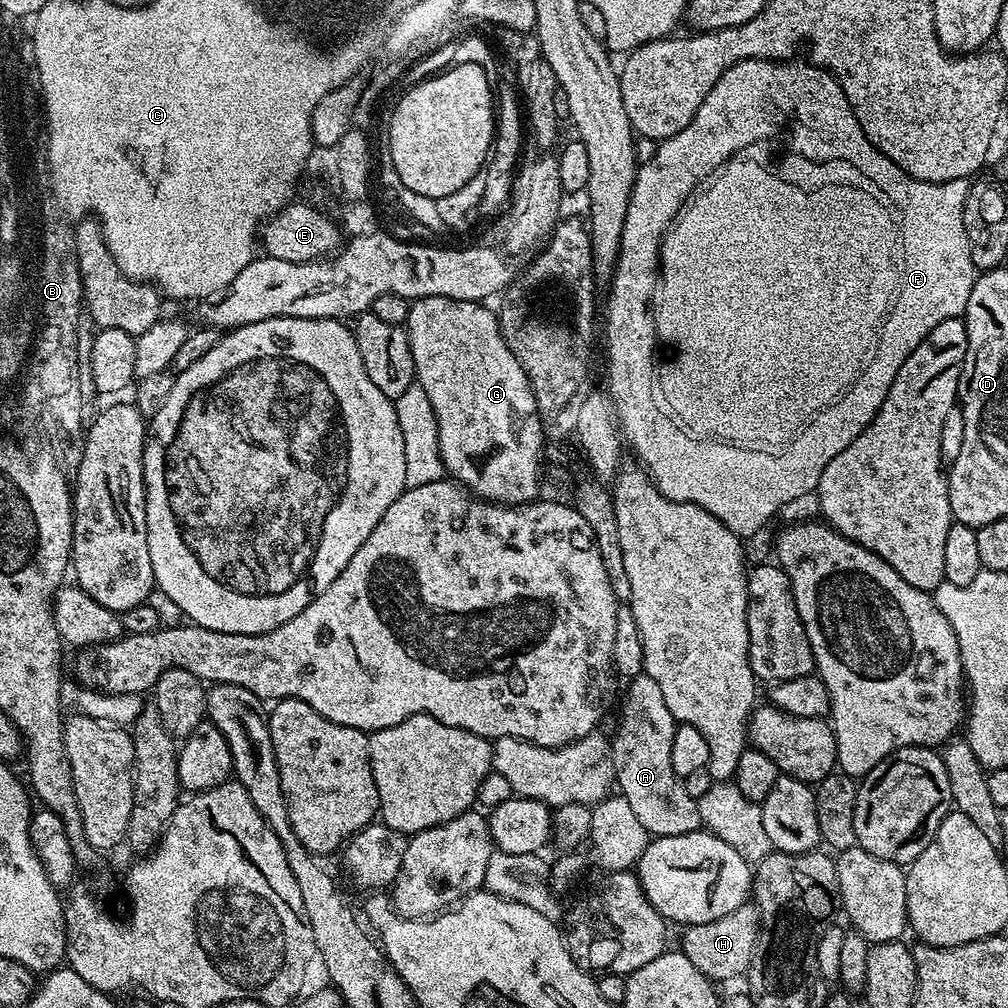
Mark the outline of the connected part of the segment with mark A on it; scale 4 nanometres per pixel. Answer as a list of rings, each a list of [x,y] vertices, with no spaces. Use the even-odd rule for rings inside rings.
[[[640,673],[631,677],[626,696],[620,710],[620,722],[616,734],[612,736],[612,765],[616,770],[615,783],[619,793],[627,798],[638,822],[642,823],[651,837],[677,837],[699,831],[703,825],[695,797],[686,790],[683,781],[675,774],[672,762],[672,746],[678,722],[673,718],[658,682],[649,675]]]

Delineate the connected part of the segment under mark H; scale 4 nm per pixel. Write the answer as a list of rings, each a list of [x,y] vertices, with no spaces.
[[[746,902],[738,906],[738,910],[730,910],[722,918],[714,922],[689,924],[683,929],[684,945],[682,951],[694,966],[708,980],[732,980],[735,976],[743,977],[748,971],[752,955],[756,949],[756,937],[760,935],[760,913],[757,912],[755,903]]]

